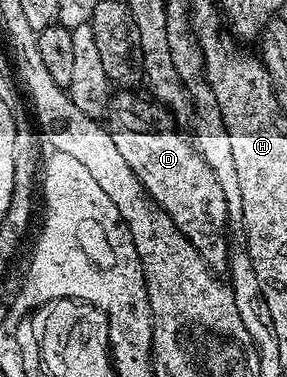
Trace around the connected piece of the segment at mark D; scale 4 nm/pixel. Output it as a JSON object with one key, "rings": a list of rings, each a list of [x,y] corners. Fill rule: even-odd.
{"rings":[[[131,90],[120,91],[123,93],[114,97],[109,112],[109,129],[122,157],[146,188],[146,195],[173,218],[177,230],[193,242],[207,265],[216,273],[226,273],[233,244],[226,236],[229,221],[221,182],[217,182],[213,170],[199,155],[194,143],[171,125],[172,117],[162,107],[151,108],[150,99],[142,100],[127,91]]]}

